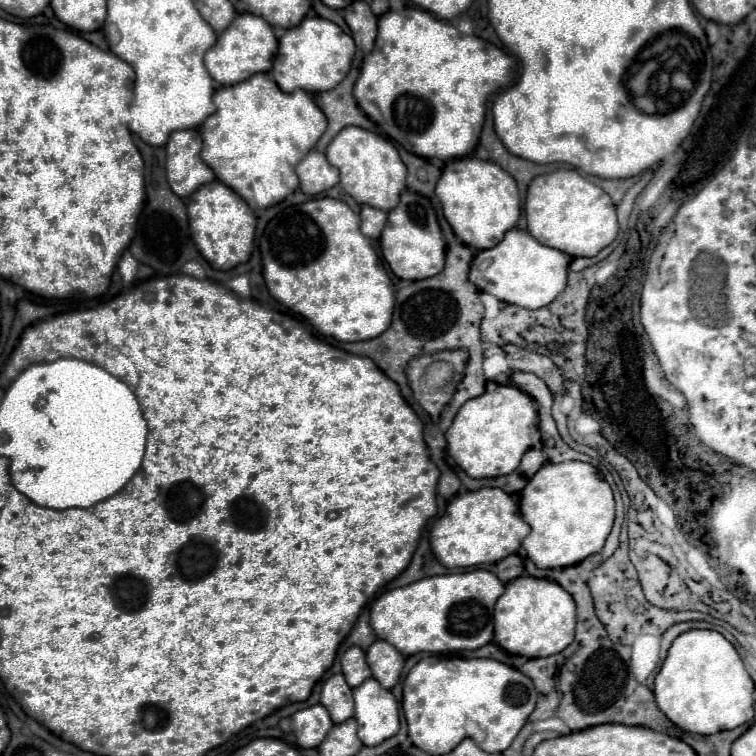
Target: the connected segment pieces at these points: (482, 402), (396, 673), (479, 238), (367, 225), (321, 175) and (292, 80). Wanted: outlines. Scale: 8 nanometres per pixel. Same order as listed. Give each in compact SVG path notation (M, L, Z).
M493 384L481 396L467 400L445 432L447 450L471 478L503 476L517 468L537 434L537 408L529 394L511 384Z
M375 640L367 650L367 664L373 672L373 678L383 688L393 688L401 676L405 656L385 640Z
M475 156L447 162L437 182L435 194L443 204L443 214L453 232L467 246L473 246L477 250L487 250L493 248L493 244L501 242L505 232L517 226L521 214L515 180L499 164L479 160Z
M363 206L361 208L361 232L367 238L379 238L381 228L385 226L387 214L383 210L371 208L371 206Z
M311 150L299 164L297 164L297 176L301 180L301 190L307 196L317 196L329 188L333 188L339 182L339 172L333 168L325 154Z
M319 16L305 18L297 28L289 28L281 36L271 78L279 84L283 92L293 92L297 88L305 92L325 92L335 88L347 76L353 54L355 54L353 38L345 34L335 22Z

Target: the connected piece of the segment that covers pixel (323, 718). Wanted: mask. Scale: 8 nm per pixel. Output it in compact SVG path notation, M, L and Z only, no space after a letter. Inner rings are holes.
M315 704L295 712L291 716L291 724L297 736L297 744L301 748L317 748L321 740L325 740L329 728L333 726L329 712L323 704Z

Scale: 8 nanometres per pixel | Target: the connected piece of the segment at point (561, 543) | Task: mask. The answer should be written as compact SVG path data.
M547 462L543 468L529 480L529 484L521 490L521 516L531 526L529 536L523 540L523 548L527 558L535 562L537 568L565 568L575 566L587 556L599 552L605 544L605 538L611 532L615 518L615 500L611 486L599 474L599 470L587 462Z

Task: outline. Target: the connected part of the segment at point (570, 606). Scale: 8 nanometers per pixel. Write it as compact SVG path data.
M533 576L511 580L505 594L497 600L493 612L493 642L509 654L527 658L545 658L565 650L575 636L575 604L569 592L557 582Z

